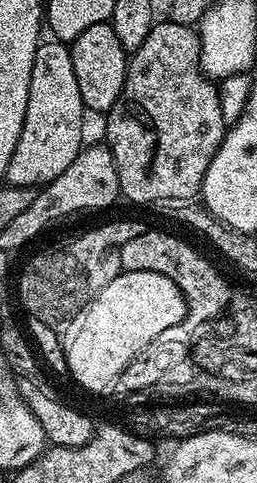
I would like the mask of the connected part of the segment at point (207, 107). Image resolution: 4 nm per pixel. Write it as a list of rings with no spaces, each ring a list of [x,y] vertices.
[[[170,21],[156,22],[155,27],[145,37],[145,45],[141,45],[130,56],[127,65],[127,80],[121,89],[121,97],[111,107],[107,114],[107,136],[106,146],[110,147],[111,155],[115,158],[117,165],[117,177],[119,178],[119,189],[122,198],[128,199],[131,203],[171,203],[174,199],[178,201],[191,201],[203,190],[203,178],[209,169],[209,163],[217,153],[225,134],[225,124],[221,113],[221,97],[218,86],[207,75],[204,74],[202,65],[199,62],[199,39],[200,32],[194,26],[186,27],[180,23]]]

